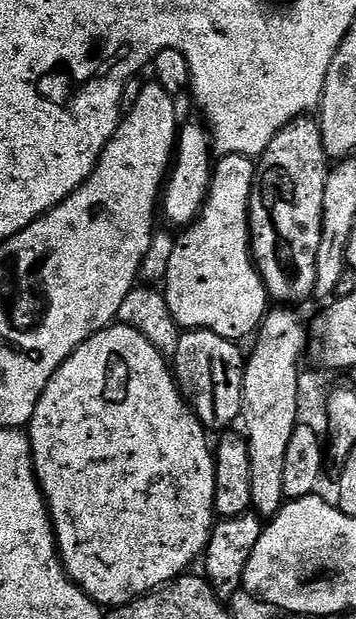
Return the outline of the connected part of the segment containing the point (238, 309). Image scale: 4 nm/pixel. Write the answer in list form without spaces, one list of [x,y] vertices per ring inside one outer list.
[[[231,154],[230,156],[221,156],[220,159],[212,165],[211,175],[209,177],[209,194],[205,197],[205,205],[201,208],[200,214],[192,224],[184,229],[185,232],[176,237],[176,244],[171,255],[170,266],[167,267],[167,274],[163,281],[163,293],[166,298],[167,306],[174,316],[174,320],[185,330],[200,330],[203,332],[214,332],[223,338],[234,342],[241,342],[244,336],[252,337],[261,327],[262,320],[267,315],[267,309],[271,304],[269,291],[265,288],[263,278],[257,272],[257,266],[253,263],[253,249],[249,247],[249,199],[253,193],[253,186],[257,179],[257,165],[248,156]]]

